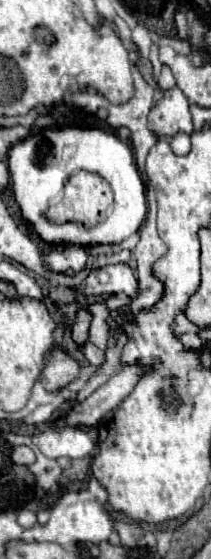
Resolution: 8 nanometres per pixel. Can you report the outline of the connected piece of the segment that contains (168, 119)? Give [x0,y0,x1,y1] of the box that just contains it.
[148,88,192,136]

